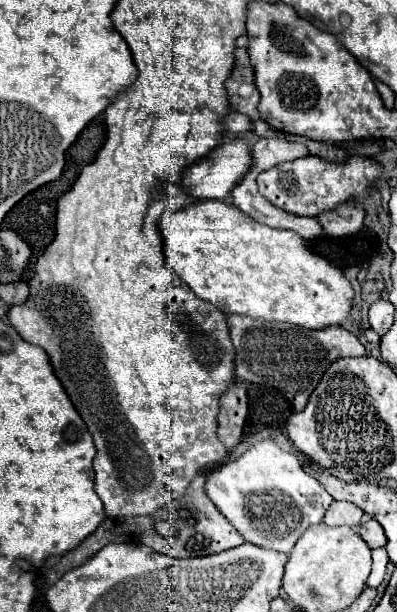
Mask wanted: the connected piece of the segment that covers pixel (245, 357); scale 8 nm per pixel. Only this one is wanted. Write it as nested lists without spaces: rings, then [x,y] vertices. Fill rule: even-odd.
[[[228,314],[226,324],[230,328],[230,338],[236,350],[234,376],[252,384],[264,384],[280,390],[296,410],[302,410],[308,396],[318,386],[324,370],[336,358],[342,356],[364,356],[366,350],[356,334],[340,328],[328,326],[322,330],[306,330],[288,326],[282,322],[254,320],[240,314]]]

